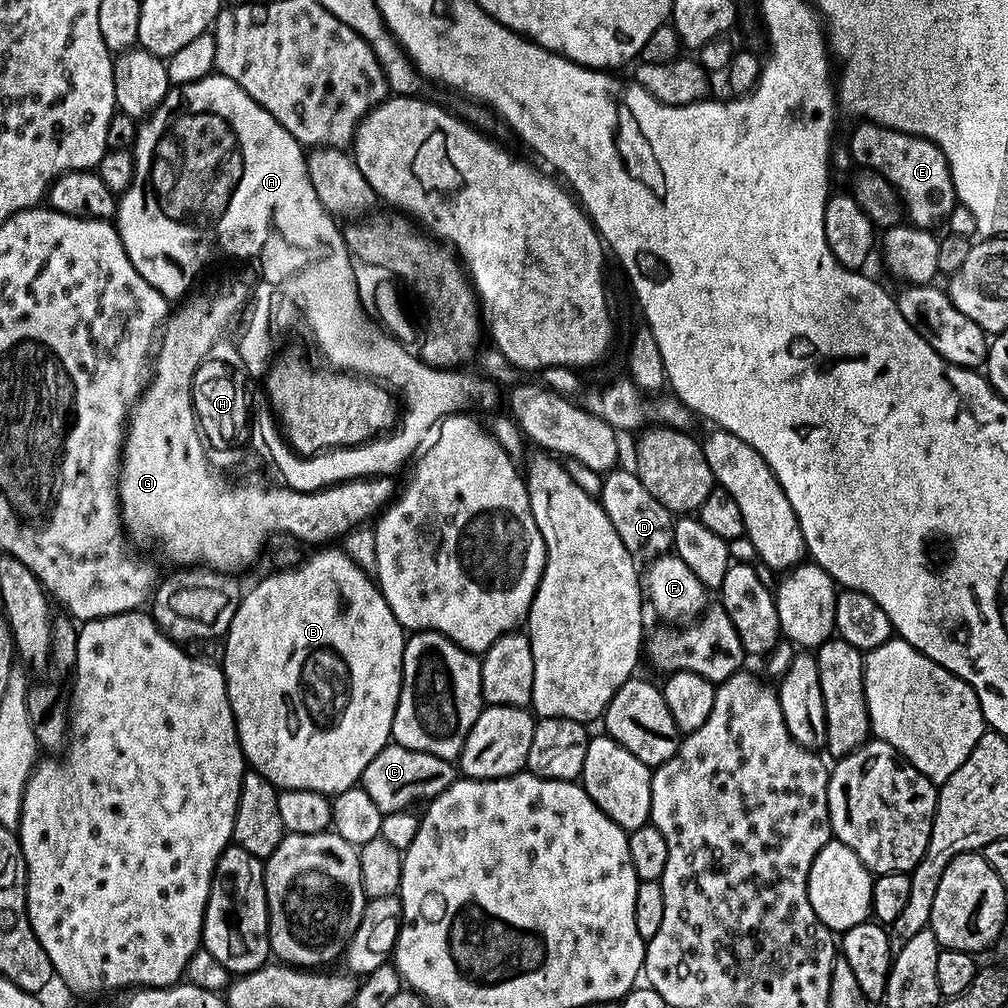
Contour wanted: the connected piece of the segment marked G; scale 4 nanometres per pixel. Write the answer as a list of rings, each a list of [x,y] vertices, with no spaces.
[[[226,282],[216,284],[211,290],[201,291],[199,294],[192,294],[179,305],[180,309],[173,311],[168,319],[164,321],[164,327],[158,337],[158,347],[154,352],[154,369],[152,379],[148,382],[148,387],[144,393],[136,399],[132,405],[132,411],[126,421],[126,435],[124,437],[124,446],[122,449],[122,463],[120,465],[120,475],[118,477],[118,491],[120,494],[120,519],[129,541],[137,540],[140,544],[160,544],[160,552],[169,560],[172,566],[203,566],[213,568],[216,572],[227,572],[229,574],[239,573],[239,568],[248,568],[260,556],[260,551],[265,551],[267,544],[277,534],[287,534],[293,536],[299,542],[312,544],[311,546],[324,546],[329,542],[339,541],[347,532],[365,523],[366,519],[373,519],[394,497],[398,488],[395,479],[392,476],[364,477],[362,479],[348,480],[346,483],[334,484],[329,488],[320,488],[314,492],[300,492],[293,488],[282,490],[282,492],[268,492],[262,494],[260,490],[246,490],[246,488],[232,488],[224,484],[222,480],[217,479],[210,471],[209,453],[204,453],[206,449],[205,441],[202,439],[200,425],[196,422],[196,411],[192,405],[192,375],[198,370],[198,366],[203,360],[209,359],[213,355],[212,347],[220,340],[220,335],[235,322],[241,319],[246,305],[249,303],[250,293],[248,285],[242,282]]]

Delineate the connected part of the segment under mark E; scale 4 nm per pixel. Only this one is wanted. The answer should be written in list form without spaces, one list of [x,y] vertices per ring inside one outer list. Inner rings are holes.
[[[860,122],[857,125],[848,144],[857,165],[874,170],[888,179],[900,196],[909,225],[931,230],[936,228],[935,224],[943,225],[958,201],[942,150],[926,138],[911,136],[881,124]]]

